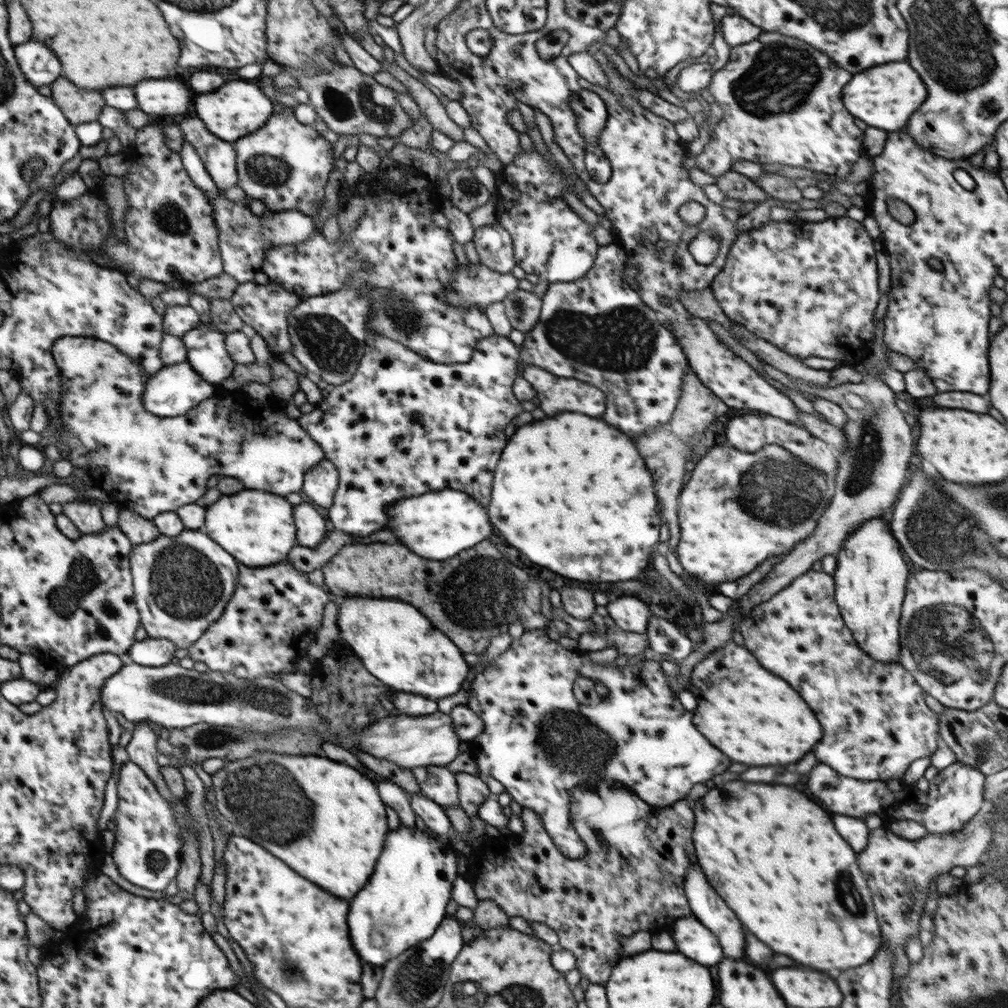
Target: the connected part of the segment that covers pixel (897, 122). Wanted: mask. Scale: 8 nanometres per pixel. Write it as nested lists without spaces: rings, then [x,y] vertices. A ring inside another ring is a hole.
[[[890,62],[886,66],[874,66],[856,74],[842,92],[844,106],[854,118],[864,120],[868,126],[878,126],[880,130],[900,130],[908,124],[910,116],[924,104],[928,90],[920,76],[906,62]]]

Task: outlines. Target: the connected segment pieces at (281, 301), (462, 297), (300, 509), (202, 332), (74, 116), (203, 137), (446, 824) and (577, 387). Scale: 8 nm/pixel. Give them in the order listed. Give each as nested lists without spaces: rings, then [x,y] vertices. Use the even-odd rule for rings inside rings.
[[[252,281],[240,283],[230,300],[236,314],[244,323],[252,326],[257,334],[268,343],[268,348],[272,354],[293,353],[291,350],[293,348],[292,342],[288,337],[288,313],[290,313],[290,309],[302,301],[298,294],[288,292],[284,286],[275,283],[262,285]]]
[[[470,262],[468,268],[457,265],[456,277],[446,288],[446,301],[458,309],[484,309],[492,303],[503,301],[508,294],[516,292],[518,286],[520,281],[512,273],[499,274],[482,264],[474,265]]]
[[[311,503],[294,506],[294,520],[298,528],[298,544],[306,548],[316,548],[326,536],[326,520],[320,511],[312,507]]]
[[[201,323],[181,338],[187,347],[186,360],[202,379],[217,387],[232,375],[234,360],[225,348],[225,333],[212,323]]]
[[[58,78],[51,84],[51,97],[62,110],[66,110],[66,118],[79,125],[87,122],[98,122],[106,100],[96,90],[80,90],[66,78]]]
[[[194,113],[182,116],[178,126],[184,138],[194,145],[206,171],[210,173],[212,180],[220,190],[238,184],[237,156],[232,143],[221,141],[214,136],[206,128],[204,121],[200,120],[200,117]]]
[[[422,793],[410,794],[409,803],[415,812],[415,816],[419,816],[428,829],[437,835],[448,834],[451,823],[445,814],[446,812],[439,804]]]
[[[534,365],[524,369],[523,377],[536,390],[536,396],[540,399],[539,408],[548,416],[560,412],[582,412],[596,418],[606,410],[605,394],[586,382],[554,376]]]

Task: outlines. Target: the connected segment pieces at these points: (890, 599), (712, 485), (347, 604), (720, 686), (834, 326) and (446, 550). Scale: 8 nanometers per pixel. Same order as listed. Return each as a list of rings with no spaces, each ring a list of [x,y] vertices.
[[[882,517],[866,519],[846,537],[836,555],[838,563],[832,578],[842,620],[852,631],[858,647],[870,657],[882,663],[898,661],[900,617],[911,573],[890,525]]]
[[[720,444],[720,446],[714,446],[700,462],[698,466],[694,466],[692,470],[692,476],[690,476],[690,482],[684,486],[682,494],[680,494],[680,510],[678,510],[678,516],[680,516],[680,544],[676,546],[676,554],[682,562],[682,566],[698,576],[698,581],[707,584],[707,586],[714,590],[720,583],[732,582],[750,574],[756,566],[760,567],[760,564],[766,560],[766,558],[774,558],[774,556],[782,556],[786,552],[790,552],[797,543],[806,540],[818,522],[818,518],[822,516],[824,510],[828,508],[831,500],[833,499],[833,485],[827,479],[826,473],[814,467],[808,465],[808,463],[802,461],[800,457],[790,453],[790,451],[780,447],[780,445],[766,445],[764,448],[756,452],[746,452],[738,450],[732,446],[726,446],[726,444]]]
[[[364,596],[343,598],[337,600],[337,604],[338,602],[342,602],[338,606],[337,613],[337,628],[340,636],[350,644],[353,656],[358,657],[365,669],[378,678],[378,681],[395,688],[397,692],[426,696],[436,702],[453,696],[466,683],[470,666],[464,660],[464,653],[450,642],[450,638],[446,638],[440,630],[436,630],[430,624],[430,620],[418,612],[418,608],[404,602],[364,598]]]
[[[733,639],[714,651],[708,651],[694,665],[690,683],[689,691],[696,696],[698,705],[693,711],[693,724],[712,746],[724,752],[732,762],[742,762],[748,766],[790,764],[808,754],[812,746],[822,738],[822,725],[810,706],[800,698],[800,694],[776,674],[764,670],[757,658]]]
[[[848,215],[840,218],[828,218],[823,222],[816,223],[800,220],[792,222],[771,221],[761,226],[761,228],[744,231],[739,234],[738,239],[733,243],[730,252],[728,252],[729,256],[726,258],[726,265],[710,284],[712,294],[714,294],[729,320],[746,326],[746,329],[755,334],[758,339],[763,339],[765,342],[783,350],[786,354],[798,356],[798,358],[810,358],[810,356],[830,358],[836,360],[840,365],[854,366],[864,362],[866,357],[871,354],[871,348],[874,344],[874,314],[881,296],[878,286],[876,252],[877,250],[873,246],[873,239],[864,229],[864,225],[852,220]]]
[[[444,489],[394,502],[388,512],[392,516],[390,530],[396,530],[398,542],[406,544],[422,558],[446,560],[462,550],[468,550],[492,534],[492,524],[486,508],[474,497],[460,490]]]

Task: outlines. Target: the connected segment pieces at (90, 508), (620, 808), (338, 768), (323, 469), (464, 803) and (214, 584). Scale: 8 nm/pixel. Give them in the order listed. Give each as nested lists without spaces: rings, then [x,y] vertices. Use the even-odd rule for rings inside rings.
[[[90,500],[70,501],[63,504],[62,513],[74,522],[81,534],[98,533],[106,527],[100,506]]]
[[[604,782],[600,792],[576,786],[570,800],[570,821],[586,843],[584,856],[568,858],[560,853],[552,843],[552,837],[546,833],[540,816],[534,810],[523,807],[524,832],[502,833],[488,842],[476,843],[462,877],[472,885],[478,901],[494,900],[509,918],[520,916],[528,923],[540,922],[550,926],[558,935],[558,947],[570,950],[576,957],[576,969],[580,974],[591,983],[604,987],[614,965],[624,958],[617,957],[623,954],[618,936],[628,938],[640,930],[654,932],[672,926],[676,919],[692,915],[684,890],[688,867],[697,862],[692,840],[695,815],[688,798],[699,800],[707,791],[706,785],[698,783],[685,798],[672,806],[652,808],[624,786],[610,786],[610,782]]]
[[[257,753],[243,760],[225,762],[221,769],[211,774],[211,780],[214,787],[214,797],[216,797],[216,800],[214,800],[216,801],[216,809],[220,811],[221,816],[226,821],[233,825],[235,828],[234,834],[253,839],[255,843],[261,844],[262,848],[265,848],[280,860],[284,860],[294,872],[298,872],[306,880],[314,882],[316,886],[324,888],[326,892],[338,896],[338,898],[354,898],[362,886],[368,882],[368,878],[372,876],[372,872],[376,868],[376,860],[378,860],[378,856],[382,852],[382,846],[384,846],[384,838],[390,832],[388,822],[386,822],[386,806],[384,806],[384,802],[382,802],[382,798],[376,790],[376,784],[368,776],[354,770],[352,766],[336,764],[334,760],[318,758],[318,755],[305,755],[300,758],[300,756],[294,757],[275,753]]]
[[[324,459],[306,472],[302,492],[310,498],[312,504],[329,509],[338,488],[338,469],[328,459]]]
[[[458,772],[455,774],[456,784],[458,784],[458,798],[460,806],[472,818],[477,816],[478,809],[486,797],[492,795],[488,785],[479,775]]]
[[[185,528],[178,537],[160,534],[152,542],[138,544],[131,561],[142,626],[148,637],[166,638],[178,649],[190,648],[218,620],[238,583],[238,562],[199,529]]]

